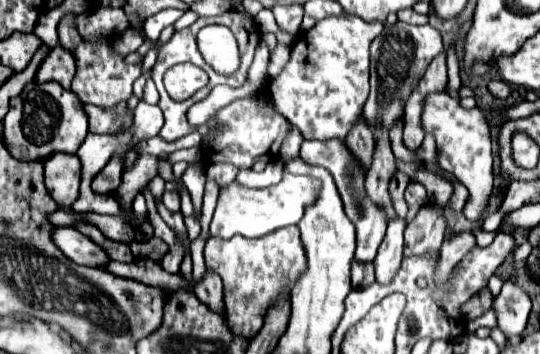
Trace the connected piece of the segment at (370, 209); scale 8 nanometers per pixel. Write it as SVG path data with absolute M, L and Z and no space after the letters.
M338 138L326 140L326 142L304 140L302 148L300 148L300 156L310 164L324 166L326 170L330 170L330 174L334 176L334 182L338 186L340 198L344 202L344 212L356 226L356 254L354 254L354 258L358 262L372 262L374 254L376 254L376 250L384 238L384 232L386 232L386 212L368 198L366 188L364 188L366 172L362 170L362 164L358 162L358 158Z

